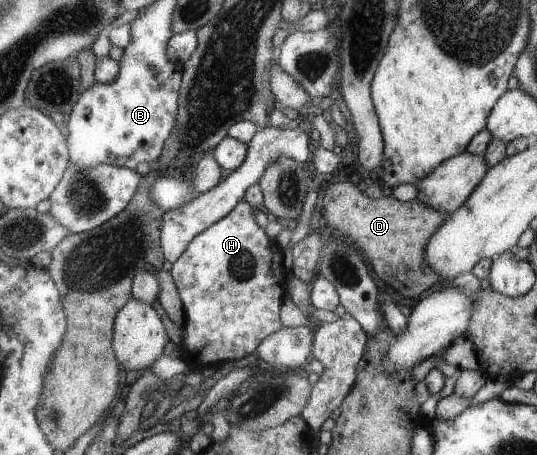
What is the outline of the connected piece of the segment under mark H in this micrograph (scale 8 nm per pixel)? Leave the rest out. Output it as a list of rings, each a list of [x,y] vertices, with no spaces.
[[[244,200],[229,215],[198,235],[186,248],[181,259],[172,263],[169,274],[174,280],[185,316],[182,348],[176,354],[192,371],[206,373],[214,364],[239,361],[254,353],[266,336],[282,328],[280,319],[284,296],[282,250],[256,224],[254,208]]]

